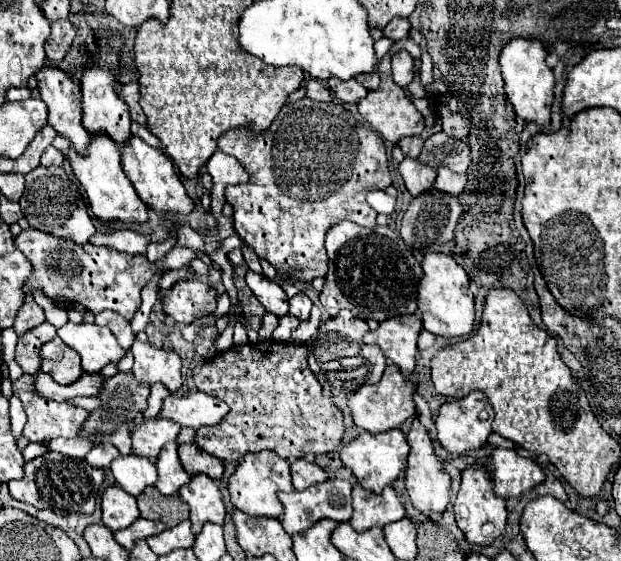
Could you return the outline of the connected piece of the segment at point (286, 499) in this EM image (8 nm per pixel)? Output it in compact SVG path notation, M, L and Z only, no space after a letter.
M326 480L318 486L310 486L302 492L294 490L288 494L280 494L280 502L284 504L284 518L282 518L282 526L284 530L292 536L292 534L300 534L308 528L312 528L318 520L324 518L332 518L336 522L348 522L352 516L352 484L348 480Z

